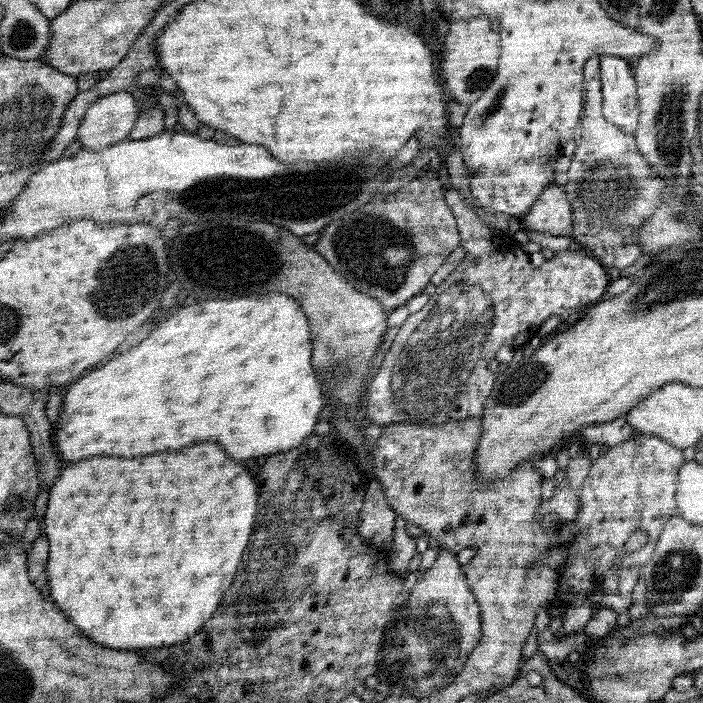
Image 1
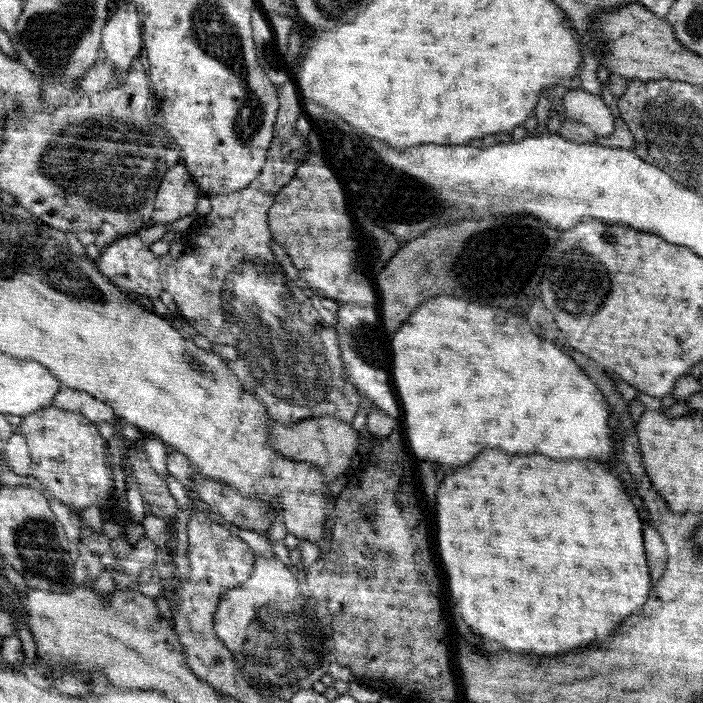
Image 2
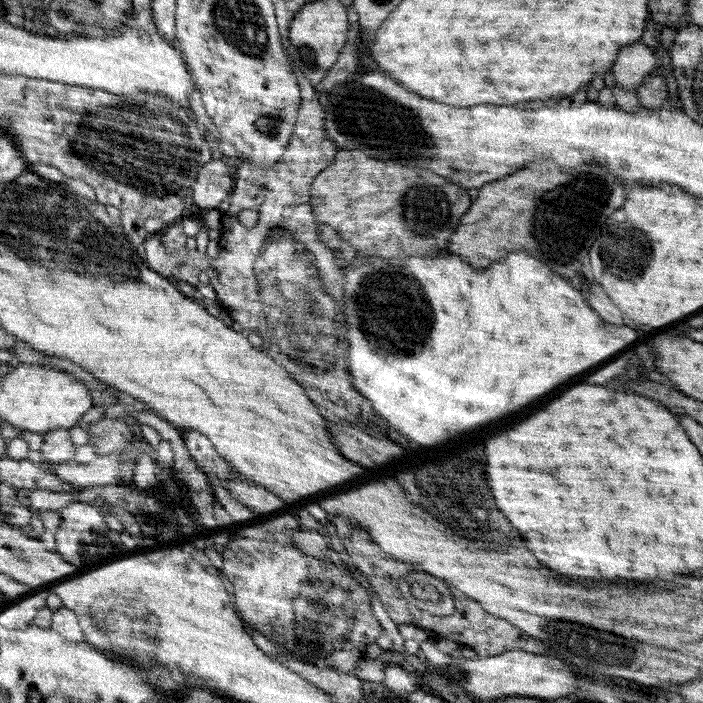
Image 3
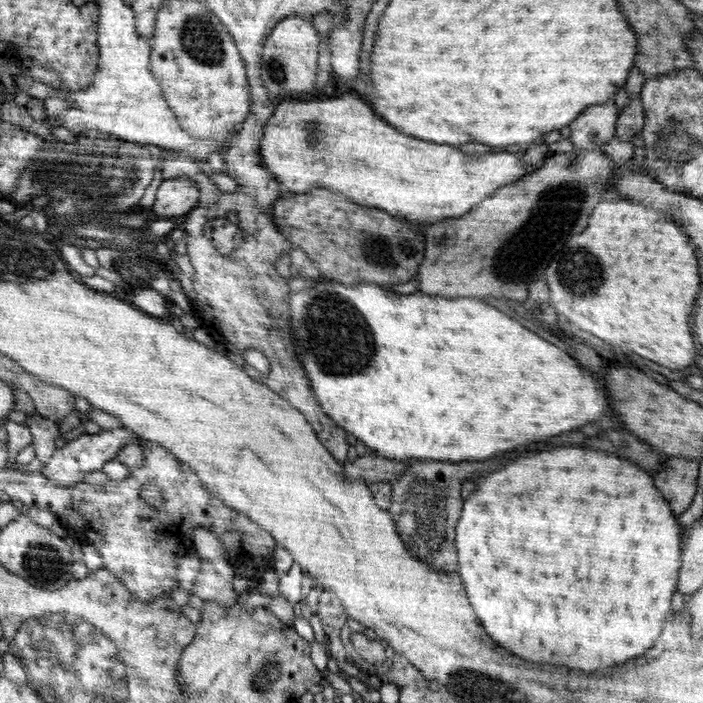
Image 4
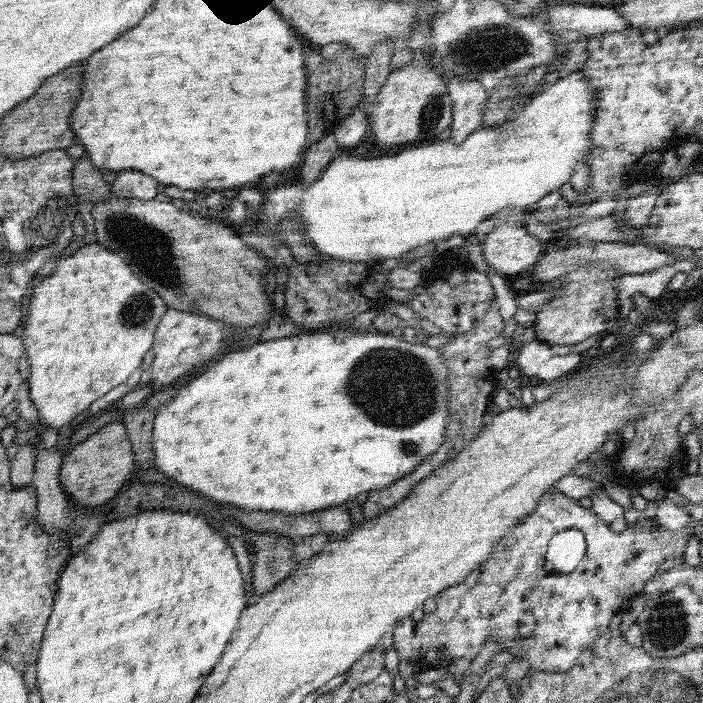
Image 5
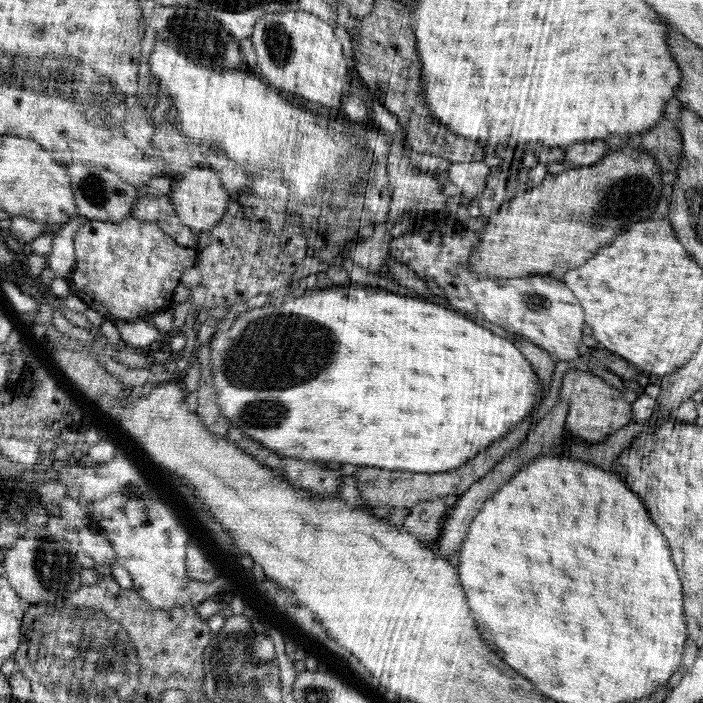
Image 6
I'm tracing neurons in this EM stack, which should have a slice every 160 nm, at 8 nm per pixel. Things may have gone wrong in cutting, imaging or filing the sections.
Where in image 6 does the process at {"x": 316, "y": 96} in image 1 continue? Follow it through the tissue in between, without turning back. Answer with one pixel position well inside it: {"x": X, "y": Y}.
{"x": 524, "y": 46}

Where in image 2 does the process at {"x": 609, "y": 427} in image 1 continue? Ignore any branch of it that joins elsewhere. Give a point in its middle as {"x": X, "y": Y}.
{"x": 75, "y": 400}

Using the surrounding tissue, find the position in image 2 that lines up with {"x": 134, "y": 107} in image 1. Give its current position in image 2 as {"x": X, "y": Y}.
{"x": 571, "y": 109}

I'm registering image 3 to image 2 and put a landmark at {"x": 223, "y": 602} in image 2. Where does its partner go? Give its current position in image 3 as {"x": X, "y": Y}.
{"x": 260, "y": 557}

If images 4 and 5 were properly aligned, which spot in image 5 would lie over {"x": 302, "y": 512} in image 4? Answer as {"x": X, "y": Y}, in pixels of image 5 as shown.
{"x": 420, "y": 561}

